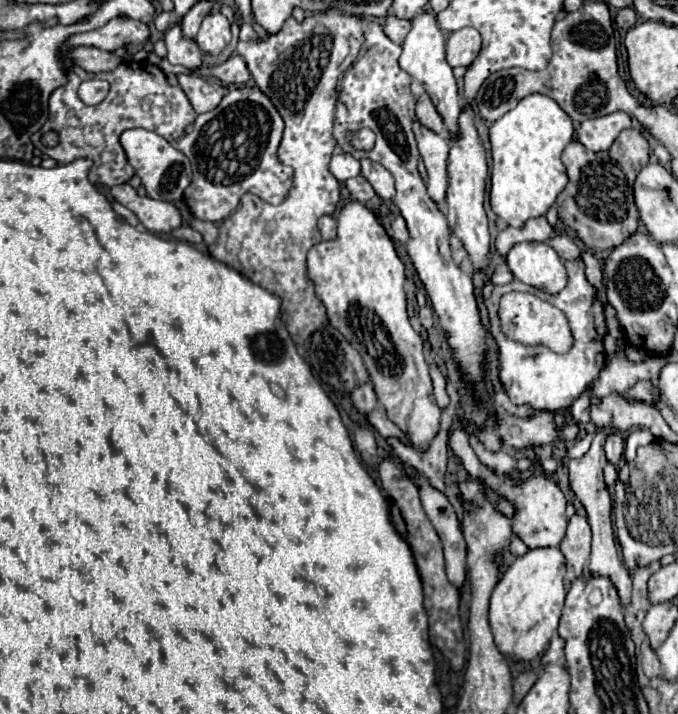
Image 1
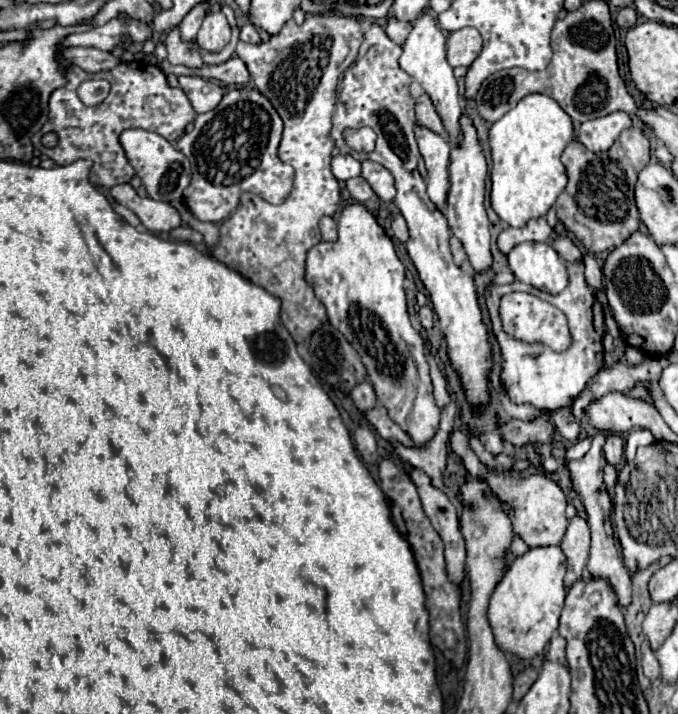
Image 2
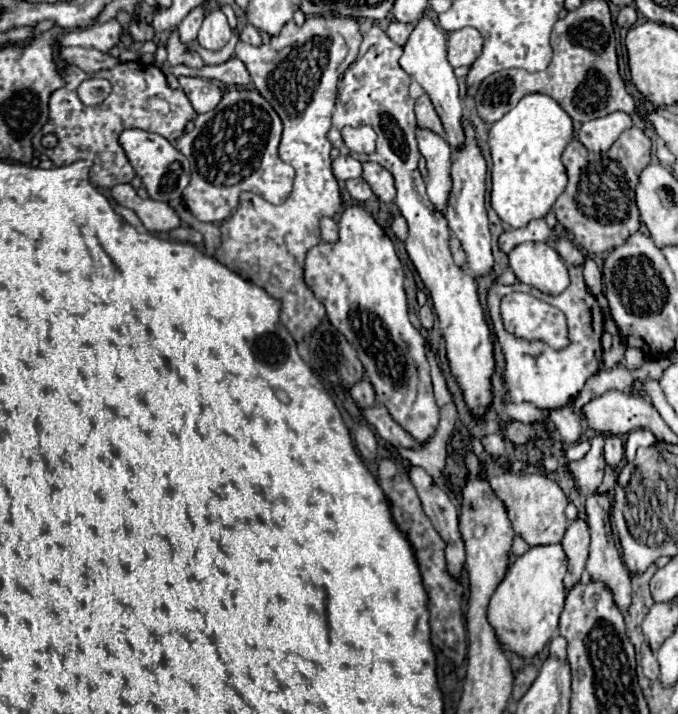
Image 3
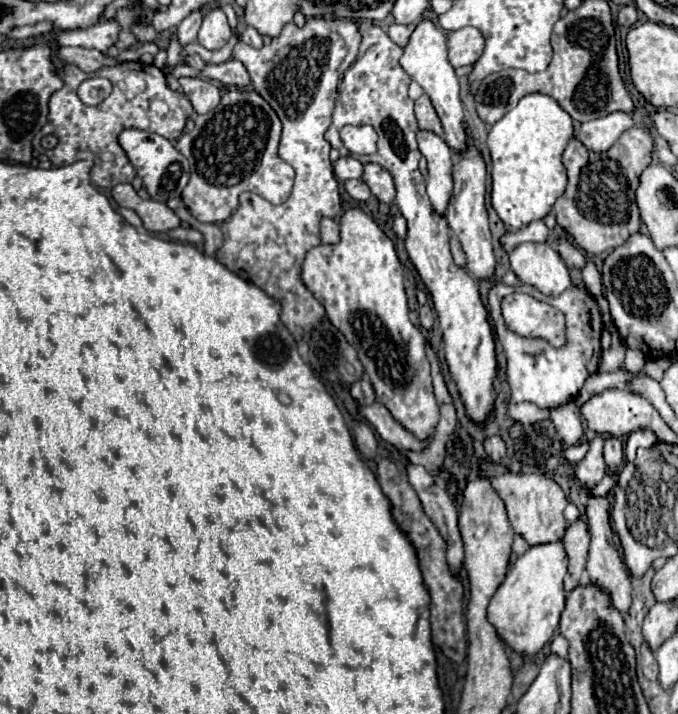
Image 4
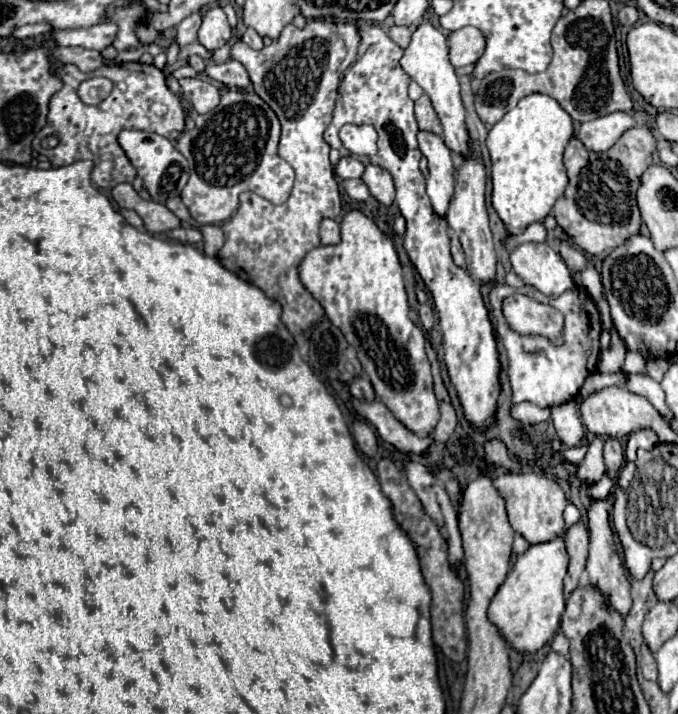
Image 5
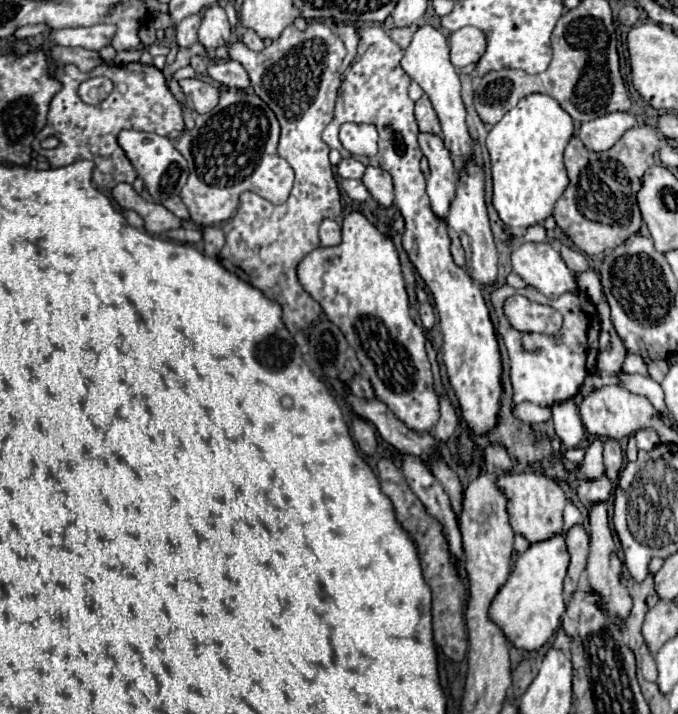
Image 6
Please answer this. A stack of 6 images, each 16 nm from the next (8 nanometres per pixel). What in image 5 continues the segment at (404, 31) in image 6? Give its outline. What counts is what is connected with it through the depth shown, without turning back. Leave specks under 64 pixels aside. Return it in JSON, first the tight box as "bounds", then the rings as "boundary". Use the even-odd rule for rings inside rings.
{"bounds":[388,24,416,48],"boundary":[[[394,24],[394,26],[390,26],[388,36],[390,36],[400,48],[406,48],[414,30],[416,30],[414,24],[410,24],[410,26],[398,26],[398,24]]]}

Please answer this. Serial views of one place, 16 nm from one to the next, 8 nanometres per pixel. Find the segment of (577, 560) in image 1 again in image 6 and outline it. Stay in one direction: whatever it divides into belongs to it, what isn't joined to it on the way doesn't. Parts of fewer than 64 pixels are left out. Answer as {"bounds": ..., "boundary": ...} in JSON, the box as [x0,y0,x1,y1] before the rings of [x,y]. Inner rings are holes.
{"bounds":[564,524,590,596],"boundary":[[[584,524],[572,526],[572,528],[564,534],[564,538],[566,538],[568,554],[570,554],[570,566],[568,566],[568,574],[566,574],[566,580],[564,580],[564,592],[566,592],[566,596],[570,596],[570,594],[578,588],[580,574],[582,574],[584,568],[586,568],[590,538],[588,538],[588,532],[586,532]]]}

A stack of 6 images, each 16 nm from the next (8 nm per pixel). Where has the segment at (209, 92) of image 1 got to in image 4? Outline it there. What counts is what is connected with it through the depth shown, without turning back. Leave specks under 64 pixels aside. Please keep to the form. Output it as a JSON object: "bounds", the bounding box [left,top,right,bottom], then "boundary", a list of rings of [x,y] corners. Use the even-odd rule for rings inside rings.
{"bounds":[180,78,222,114],"boundary":[[[180,78],[180,86],[198,114],[214,110],[222,98],[222,90],[216,84],[212,84],[210,80]]]}

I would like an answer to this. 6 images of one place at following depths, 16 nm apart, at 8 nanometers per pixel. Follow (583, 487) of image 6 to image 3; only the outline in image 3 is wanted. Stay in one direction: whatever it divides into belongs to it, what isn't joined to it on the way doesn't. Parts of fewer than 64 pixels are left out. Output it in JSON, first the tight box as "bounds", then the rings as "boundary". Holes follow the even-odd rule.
{"bounds":[598,466,618,492],"boundary":[[[606,466],[606,470],[604,470],[604,482],[598,488],[598,492],[610,492],[614,488],[614,484],[616,484],[616,476],[618,476],[616,470],[612,466]]]}

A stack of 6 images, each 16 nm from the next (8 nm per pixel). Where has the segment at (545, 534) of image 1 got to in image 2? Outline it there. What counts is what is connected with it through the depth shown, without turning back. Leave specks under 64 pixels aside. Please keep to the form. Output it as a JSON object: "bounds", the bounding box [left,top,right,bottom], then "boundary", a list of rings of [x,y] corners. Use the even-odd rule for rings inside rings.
{"bounds":[450,428,568,548],"boundary":[[[454,428],[452,436],[450,436],[450,448],[462,458],[464,468],[472,474],[472,478],[480,478],[484,480],[496,494],[498,498],[502,498],[504,502],[508,502],[512,506],[512,528],[514,534],[518,534],[530,548],[538,548],[538,546],[558,546],[564,538],[564,532],[568,528],[568,518],[564,516],[566,510],[566,496],[564,492],[558,488],[556,482],[548,480],[542,474],[532,474],[528,478],[516,478],[512,474],[492,474],[472,452],[470,444],[468,444],[468,436],[460,430]]]}

